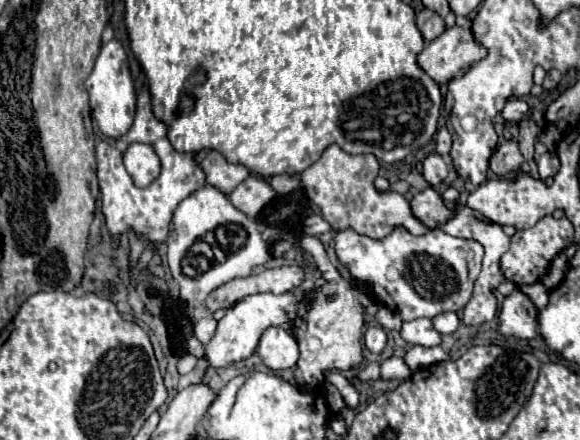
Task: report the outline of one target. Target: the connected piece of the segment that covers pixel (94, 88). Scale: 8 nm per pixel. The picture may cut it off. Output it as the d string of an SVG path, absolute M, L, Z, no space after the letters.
M111 40L101 46L101 54L91 76L85 82L85 88L89 92L91 114L99 130L109 138L119 138L121 134L125 134L135 118L135 86L127 64L127 52L119 40Z

